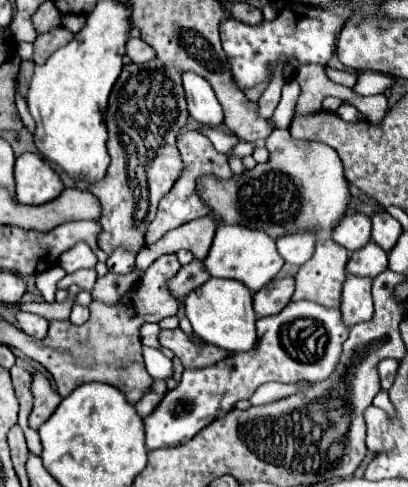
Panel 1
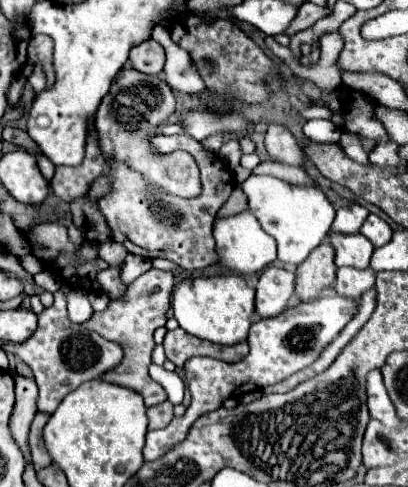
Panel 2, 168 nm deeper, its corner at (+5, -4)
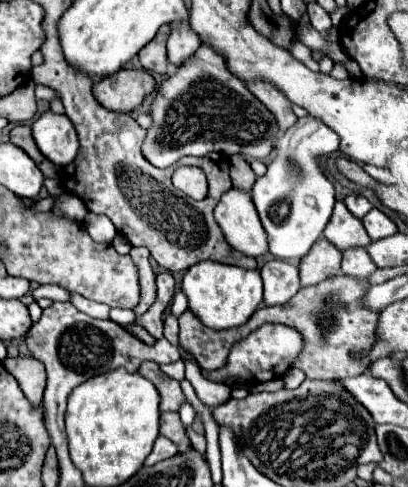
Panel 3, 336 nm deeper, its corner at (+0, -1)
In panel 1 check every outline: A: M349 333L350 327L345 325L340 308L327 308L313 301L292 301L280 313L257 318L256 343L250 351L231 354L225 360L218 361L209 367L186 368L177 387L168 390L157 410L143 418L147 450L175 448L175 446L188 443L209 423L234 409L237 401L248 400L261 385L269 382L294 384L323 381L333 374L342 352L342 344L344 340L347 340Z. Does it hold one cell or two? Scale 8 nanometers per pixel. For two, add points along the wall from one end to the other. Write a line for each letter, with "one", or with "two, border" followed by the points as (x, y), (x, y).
A: one

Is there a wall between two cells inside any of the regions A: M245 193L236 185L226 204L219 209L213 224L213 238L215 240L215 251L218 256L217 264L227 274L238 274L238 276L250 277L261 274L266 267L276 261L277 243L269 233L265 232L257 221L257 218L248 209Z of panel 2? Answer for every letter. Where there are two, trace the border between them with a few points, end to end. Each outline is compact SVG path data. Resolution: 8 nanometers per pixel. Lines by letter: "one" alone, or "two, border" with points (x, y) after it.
A: two, border (247, 209), (231, 215), (215, 220)

